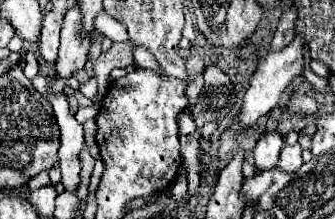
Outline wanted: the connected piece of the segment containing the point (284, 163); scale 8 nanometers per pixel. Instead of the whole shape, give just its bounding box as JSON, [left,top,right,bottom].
[279,145,303,173]

